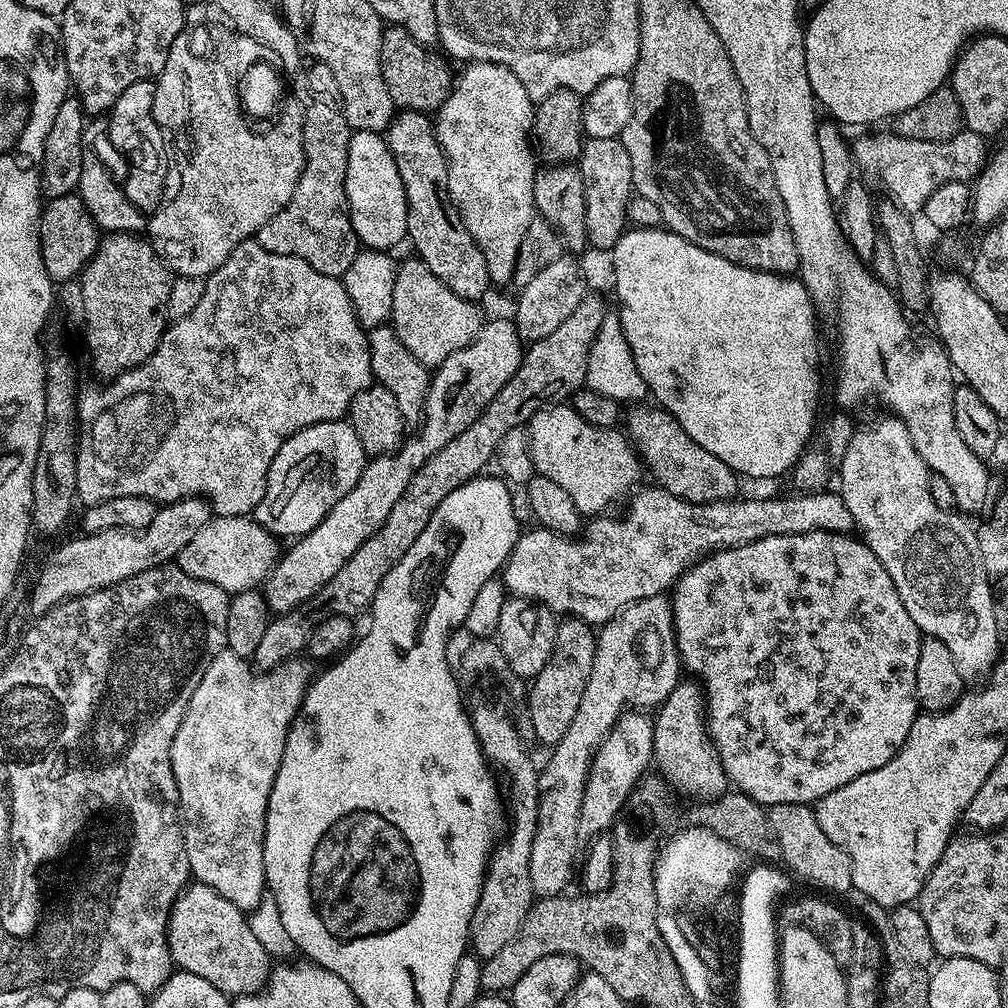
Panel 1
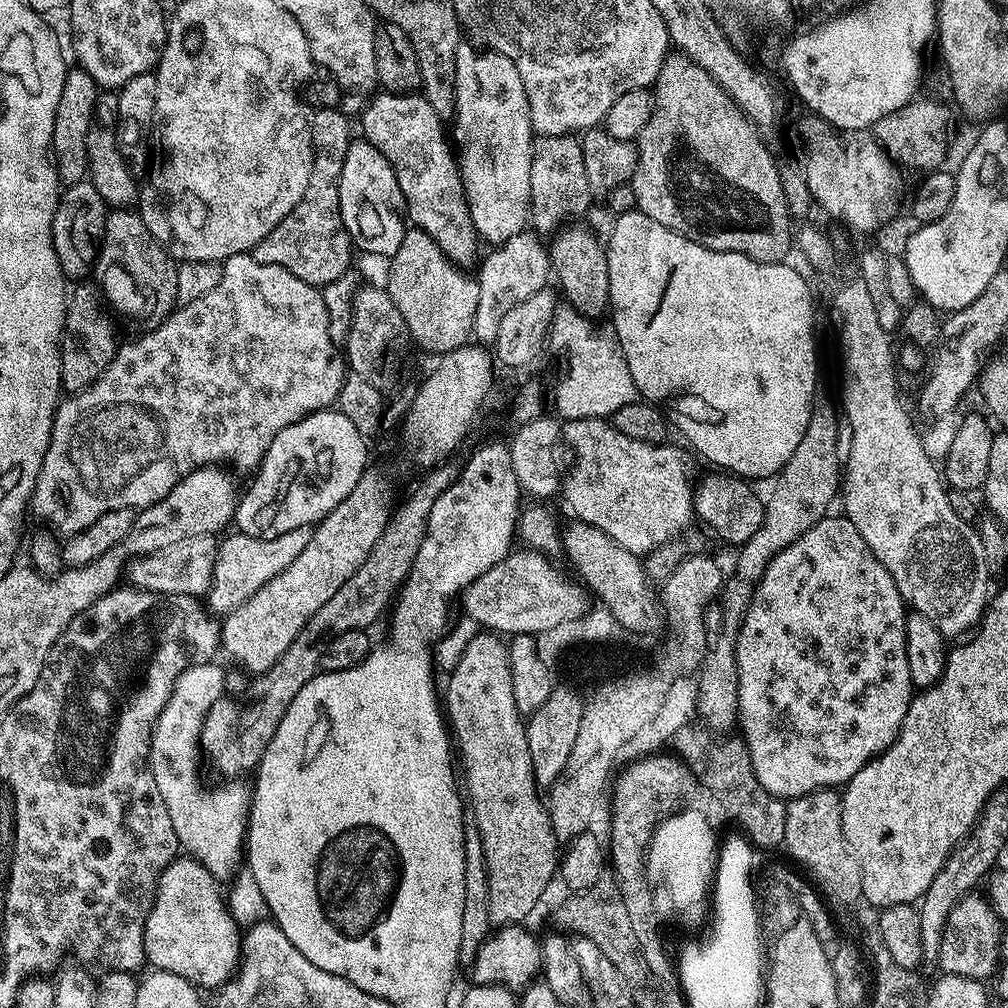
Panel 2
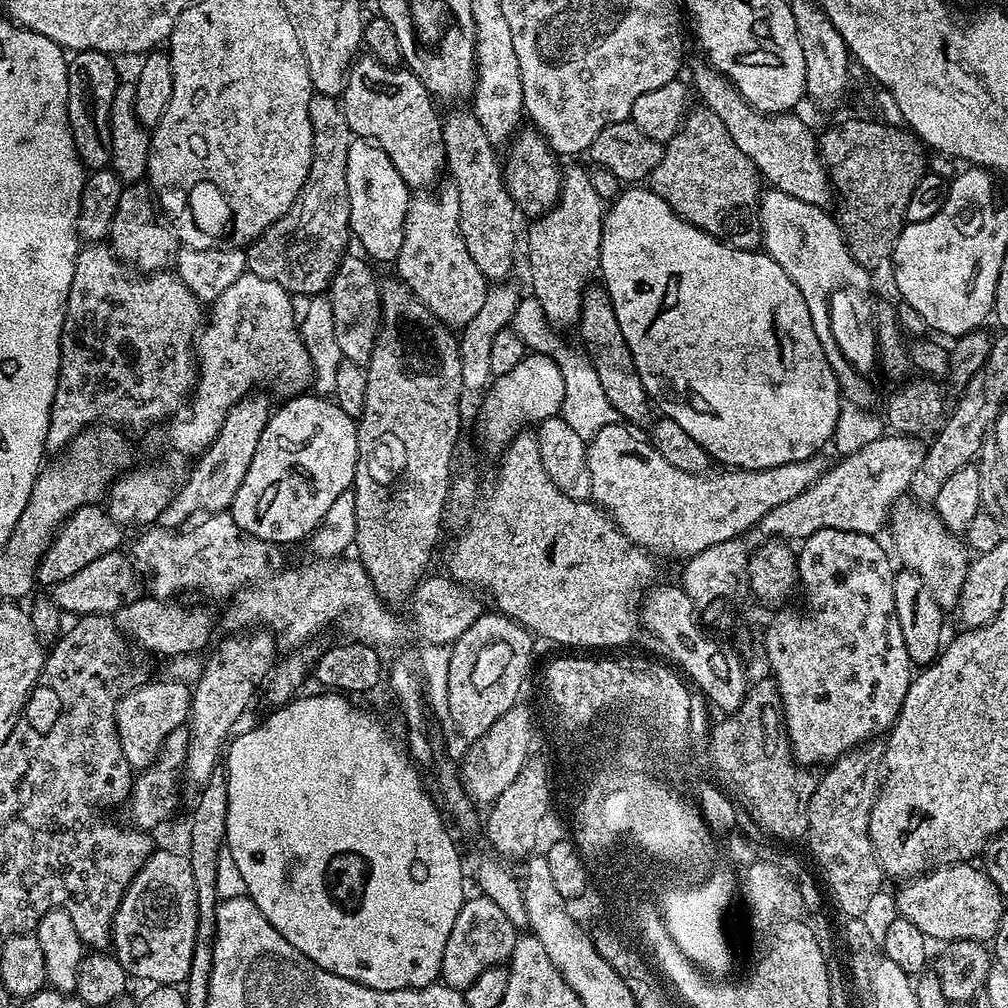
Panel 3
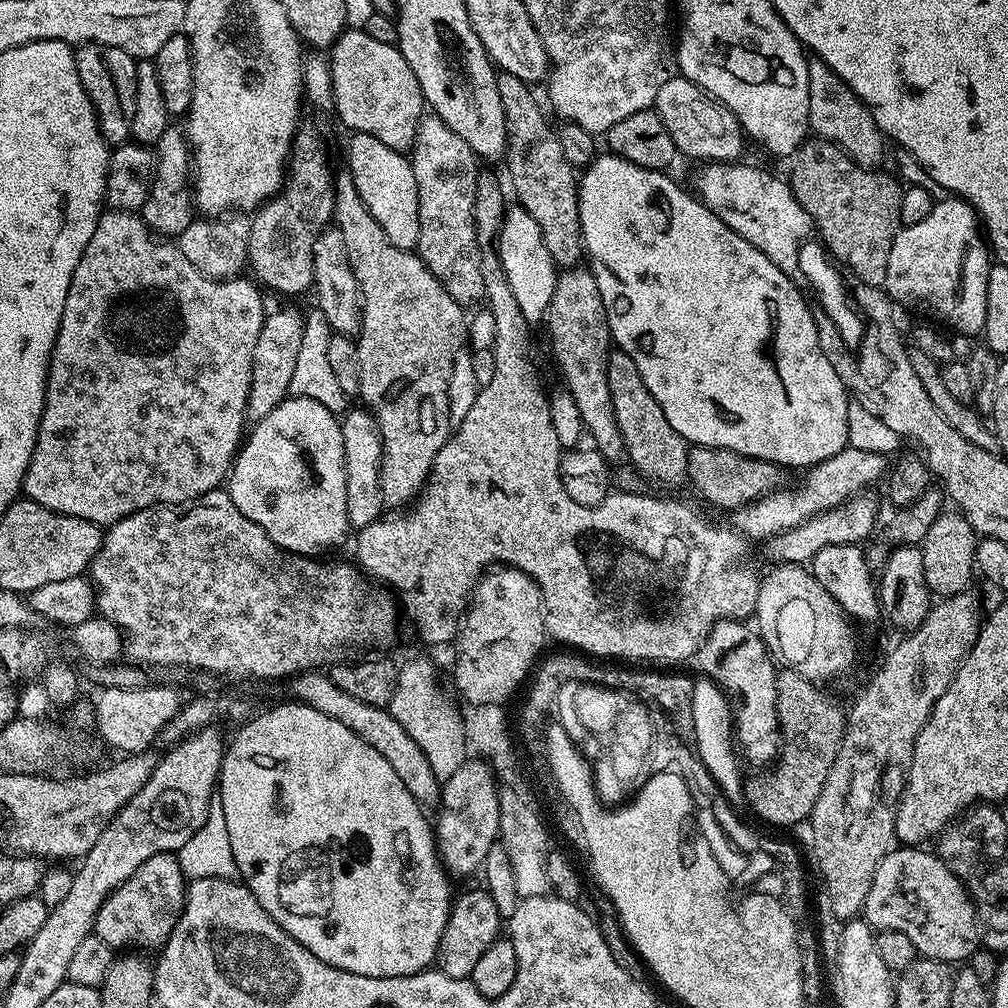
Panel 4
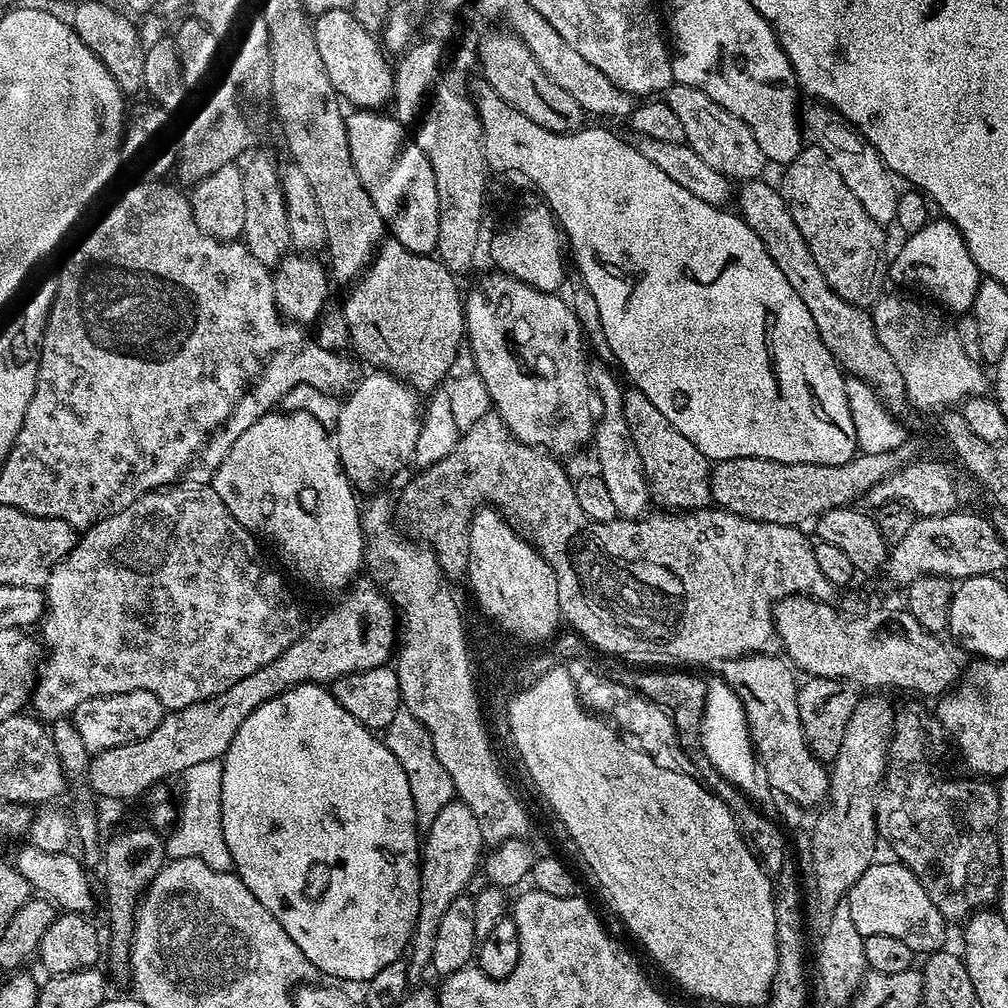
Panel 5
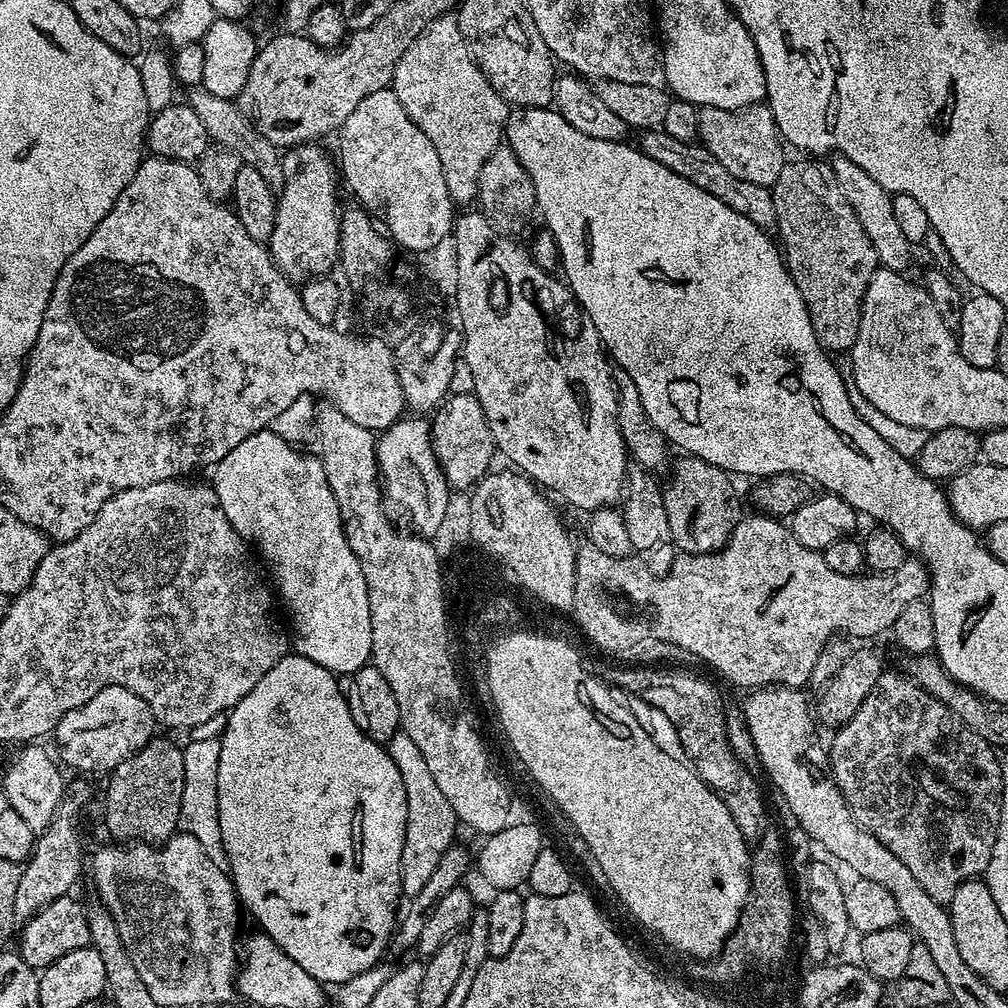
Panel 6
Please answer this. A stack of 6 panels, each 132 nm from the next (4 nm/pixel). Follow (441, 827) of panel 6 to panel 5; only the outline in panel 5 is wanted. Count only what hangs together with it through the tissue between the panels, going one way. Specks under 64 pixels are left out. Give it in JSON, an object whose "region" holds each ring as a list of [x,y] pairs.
{"region":[[[401,710],[394,714],[394,722],[390,722],[388,728],[383,729],[382,739],[384,744],[402,762],[402,770],[406,774],[406,782],[410,782],[410,798],[414,798],[414,810],[417,821],[421,825],[428,825],[434,822],[434,818],[442,806],[449,804],[456,796],[456,787],[446,774],[446,766],[438,760],[438,754],[434,754],[434,746],[430,742],[430,734],[422,722],[407,710]]]}

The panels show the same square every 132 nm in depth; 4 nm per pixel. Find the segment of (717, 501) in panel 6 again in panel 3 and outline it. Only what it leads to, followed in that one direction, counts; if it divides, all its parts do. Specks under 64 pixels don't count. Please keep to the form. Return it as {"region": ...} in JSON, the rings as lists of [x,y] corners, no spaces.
{"region":[[[590,286],[585,290],[578,331],[581,340],[579,343],[591,360],[598,374],[598,382],[602,382],[602,391],[606,393],[610,406],[614,406],[617,417],[632,426],[644,423],[647,425],[653,419],[654,408],[642,378],[638,378],[638,366],[634,366],[634,354],[630,354],[626,338],[622,338],[622,326],[618,326],[614,306],[610,302],[607,290],[602,286]]]}

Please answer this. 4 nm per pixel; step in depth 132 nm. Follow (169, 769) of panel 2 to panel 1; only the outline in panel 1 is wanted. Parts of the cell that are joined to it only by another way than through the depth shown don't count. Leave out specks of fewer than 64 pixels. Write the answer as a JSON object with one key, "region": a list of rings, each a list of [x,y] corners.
{"region":[[[229,650],[218,653],[210,661],[207,668],[204,669],[202,678],[186,706],[182,724],[178,726],[178,734],[174,734],[174,742],[170,750],[170,762],[172,763],[172,773],[176,783],[176,799],[180,809],[180,823],[184,830],[184,849],[188,859],[188,871],[199,883],[210,886],[222,898],[234,902],[234,906],[245,910],[256,908],[261,898],[266,895],[262,850],[264,849],[268,799],[270,798],[270,790],[274,786],[274,778],[278,774],[282,750],[286,746],[288,727],[291,726],[292,719],[298,714],[300,704],[303,702],[305,694],[308,693],[308,685],[310,683],[310,675],[308,676],[309,661],[307,659],[305,659],[306,661],[300,659],[304,658],[283,660],[280,664],[275,664],[273,668],[257,671],[247,659],[238,657]]]}

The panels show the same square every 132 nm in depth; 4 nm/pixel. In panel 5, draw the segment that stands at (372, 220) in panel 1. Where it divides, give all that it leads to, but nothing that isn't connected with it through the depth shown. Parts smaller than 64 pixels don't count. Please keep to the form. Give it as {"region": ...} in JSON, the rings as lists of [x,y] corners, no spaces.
{"region":[[[356,110],[347,117],[350,158],[354,158],[354,170],[358,170],[358,178],[362,178],[366,194],[370,194],[370,202],[374,202],[378,214],[382,214],[384,225],[392,237],[414,254],[433,255],[438,246],[440,217],[434,170],[409,129],[407,132],[395,115],[384,114],[380,110]]]}

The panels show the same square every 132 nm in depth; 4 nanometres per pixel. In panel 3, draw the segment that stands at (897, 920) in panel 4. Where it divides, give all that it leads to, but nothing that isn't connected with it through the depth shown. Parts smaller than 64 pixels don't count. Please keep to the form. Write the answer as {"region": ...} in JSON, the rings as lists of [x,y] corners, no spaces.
{"region":[[[972,862],[943,864],[940,868],[911,877],[905,884],[908,885],[896,896],[895,911],[914,922],[914,926],[918,926],[918,930],[922,930],[929,941],[995,941],[1004,907],[998,894],[998,886],[990,882],[983,867]]]}

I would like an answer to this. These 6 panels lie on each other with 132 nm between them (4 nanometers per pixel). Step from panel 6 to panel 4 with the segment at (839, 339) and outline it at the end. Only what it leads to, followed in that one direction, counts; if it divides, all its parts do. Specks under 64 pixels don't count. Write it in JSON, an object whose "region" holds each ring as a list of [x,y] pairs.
{"region":[[[812,138],[809,144],[801,143],[791,164],[794,198],[809,214],[815,231],[820,231],[819,239],[831,259],[848,267],[859,283],[883,285],[891,244],[902,228],[902,184],[880,172],[884,170],[861,168],[836,145],[819,138]]]}

